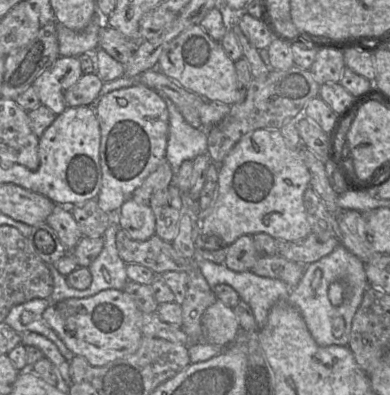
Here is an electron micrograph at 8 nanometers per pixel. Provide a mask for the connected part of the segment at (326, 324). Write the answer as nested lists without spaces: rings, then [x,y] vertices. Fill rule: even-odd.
[[[339,244],[329,255],[306,265],[302,279],[296,287],[291,288],[286,301],[301,313],[308,330],[319,346],[348,346],[352,320],[369,286],[365,264]],[[336,281],[345,286],[344,301],[339,306],[332,305],[328,297],[328,288]],[[336,318],[342,318],[345,324],[340,337],[334,334]]]

